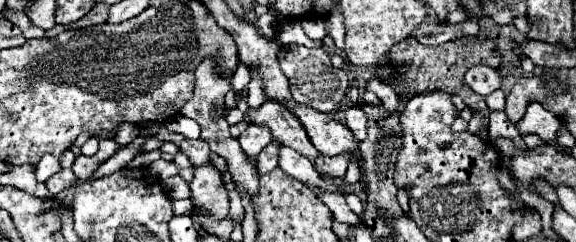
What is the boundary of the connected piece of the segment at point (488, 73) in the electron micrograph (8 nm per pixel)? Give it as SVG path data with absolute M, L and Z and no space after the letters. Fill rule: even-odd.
M477 65L477 67L471 67L467 73L465 73L465 83L481 97L487 97L491 95L493 91L497 91L501 87L501 73L499 69L493 69L493 67L485 67L485 65Z

